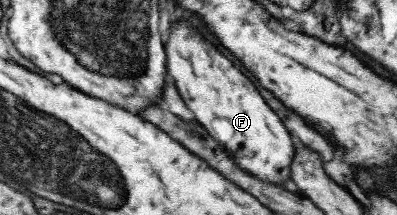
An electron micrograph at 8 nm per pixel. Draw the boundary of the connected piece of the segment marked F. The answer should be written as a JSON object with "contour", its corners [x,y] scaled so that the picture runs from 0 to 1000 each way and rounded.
{"contour":[[[433,107],[423,144],[423,195],[413,223],[421,349],[441,395],[466,493],[544,665],[552,665],[582,744],[610,791],[655,842],[705,860],[728,828],[728,767],[743,712],[730,623],[715,595],[695,526],[660,465],[650,423],[584,288],[554,251],[534,205],[519,195],[494,144],[463,107]]]}

